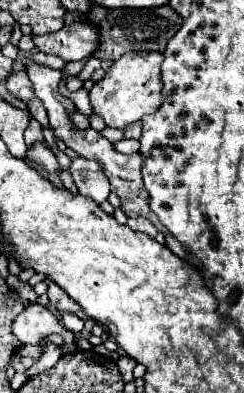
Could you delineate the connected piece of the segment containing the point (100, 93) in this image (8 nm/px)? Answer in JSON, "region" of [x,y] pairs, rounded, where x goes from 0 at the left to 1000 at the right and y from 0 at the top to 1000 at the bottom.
{"region":[[[549,127],[475,153],[434,193],[385,214],[369,229],[377,280],[434,305],[434,321],[508,326],[541,310],[566,310],[598,290],[631,290],[664,270],[664,198],[656,168],[672,142],[623,127]]]}

